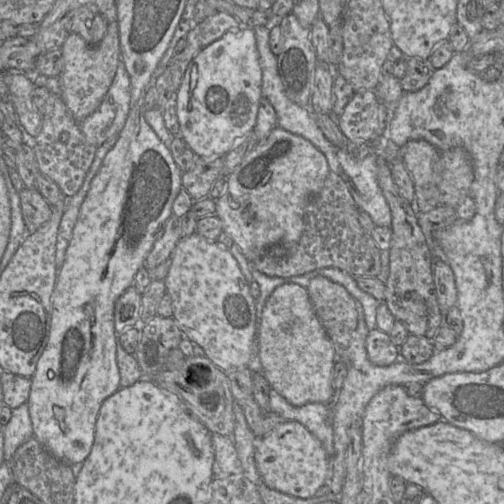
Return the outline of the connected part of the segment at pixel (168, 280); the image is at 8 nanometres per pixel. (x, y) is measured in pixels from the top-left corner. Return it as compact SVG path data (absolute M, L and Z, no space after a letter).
M195 232L178 241L171 258L164 282L172 299L172 317L180 330L199 344L205 356L222 371L247 366L255 335L255 299L229 248Z

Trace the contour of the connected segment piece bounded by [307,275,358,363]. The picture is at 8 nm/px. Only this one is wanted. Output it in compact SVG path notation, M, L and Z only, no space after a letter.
M320 275L310 280L307 291L313 309L334 346L336 363L348 349L357 327L355 298L341 284Z

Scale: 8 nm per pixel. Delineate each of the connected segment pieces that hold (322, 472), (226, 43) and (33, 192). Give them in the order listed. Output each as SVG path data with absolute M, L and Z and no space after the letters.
M285 420L269 434L256 440L257 470L269 488L308 499L328 482L328 455L321 442L301 423Z
M240 27L238 31L228 31L220 39L214 41L210 45L203 47L199 53L194 57L189 64L183 81L176 92L176 111L180 125L179 136L186 142L196 156L209 158L209 157L224 157L229 151L231 151L237 142L243 139L249 132L253 131L256 124L258 109L262 87L262 69L259 61L259 53L256 44L256 36L254 32L255 27Z
M24 187L19 192L19 196L27 232L33 233L50 219L52 207L37 189Z

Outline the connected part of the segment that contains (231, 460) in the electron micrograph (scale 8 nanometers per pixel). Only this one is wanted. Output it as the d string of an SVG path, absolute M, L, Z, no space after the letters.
M212 433L212 474L213 479L224 479L242 472L237 451L231 436Z

